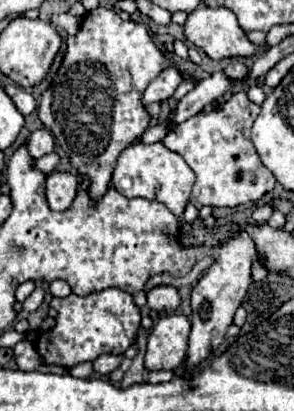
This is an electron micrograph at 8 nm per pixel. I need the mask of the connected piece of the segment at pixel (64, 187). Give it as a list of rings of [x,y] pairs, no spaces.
[[[55,172],[49,178],[49,186],[47,186],[47,200],[49,200],[49,208],[53,212],[63,212],[69,210],[69,206],[73,204],[75,196],[77,196],[77,176],[69,174],[69,172]]]

